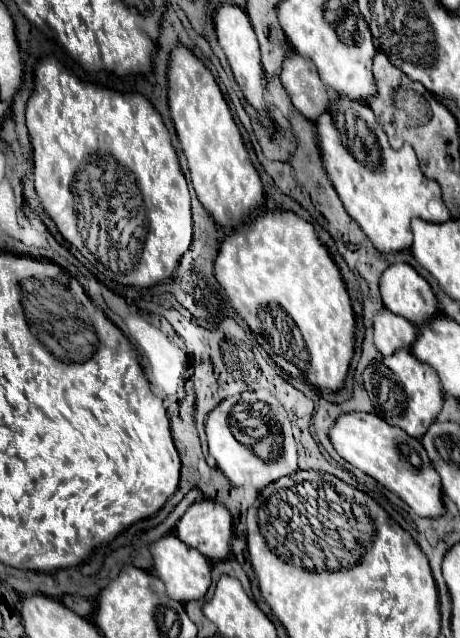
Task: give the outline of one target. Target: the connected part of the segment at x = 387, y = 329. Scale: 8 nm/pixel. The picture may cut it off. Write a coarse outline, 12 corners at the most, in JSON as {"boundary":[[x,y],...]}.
{"boundary":[[382,309],[374,315],[374,343],[388,357],[410,349],[418,329]]}

